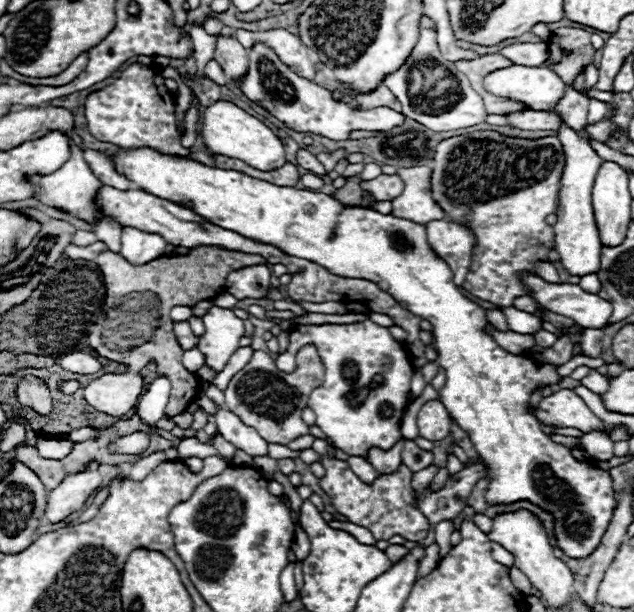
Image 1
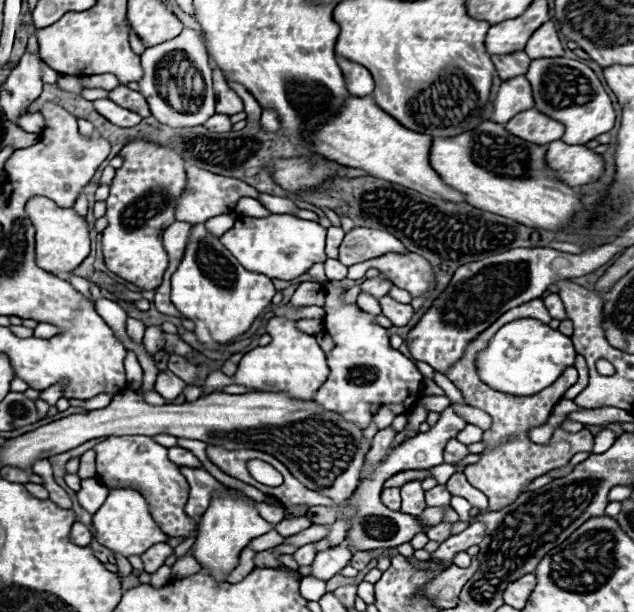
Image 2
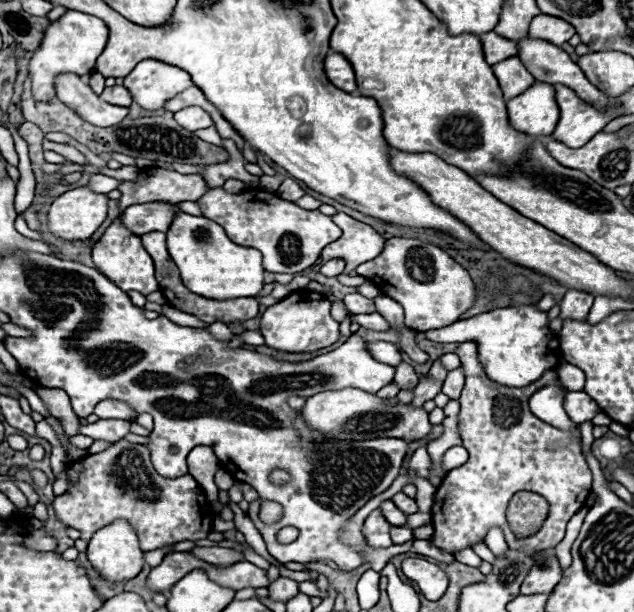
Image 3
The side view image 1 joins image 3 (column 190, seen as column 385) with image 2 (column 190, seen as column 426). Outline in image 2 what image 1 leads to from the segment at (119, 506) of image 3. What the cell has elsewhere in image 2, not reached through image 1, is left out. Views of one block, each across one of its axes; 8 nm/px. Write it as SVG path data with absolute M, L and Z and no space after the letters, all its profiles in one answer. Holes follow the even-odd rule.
M108 436L94 446L96 450L96 474L106 488L130 488L138 484L144 492L152 518L168 536L190 536L192 520L184 514L184 502L188 500L188 480L180 474L178 466L168 460L168 448L158 444L152 436Z

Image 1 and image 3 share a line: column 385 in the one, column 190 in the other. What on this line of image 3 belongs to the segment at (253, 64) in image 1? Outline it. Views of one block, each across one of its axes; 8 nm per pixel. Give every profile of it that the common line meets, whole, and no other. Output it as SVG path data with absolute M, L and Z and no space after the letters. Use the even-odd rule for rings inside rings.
M190 106L190 108L182 108L178 112L174 112L174 120L180 122L180 126L184 126L186 130L202 130L202 128L208 128L212 126L212 118L210 114L206 114L204 110L196 108L196 106Z

